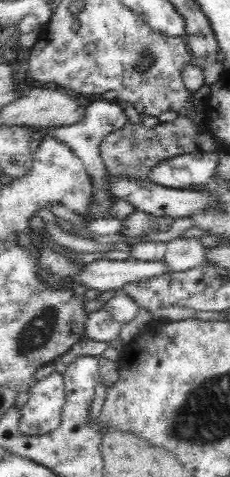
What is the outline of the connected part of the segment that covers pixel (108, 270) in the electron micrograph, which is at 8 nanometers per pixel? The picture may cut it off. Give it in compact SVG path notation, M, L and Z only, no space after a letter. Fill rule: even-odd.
M132 258L122 261L98 260L86 265L86 269L79 275L92 289L100 291L121 289L128 283L148 281L152 277L160 277L166 273L173 273L166 260L138 261Z

